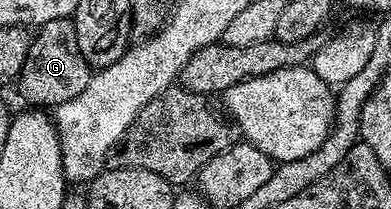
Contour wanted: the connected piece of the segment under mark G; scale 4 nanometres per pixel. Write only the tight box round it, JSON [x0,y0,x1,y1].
[20,18,93,108]

